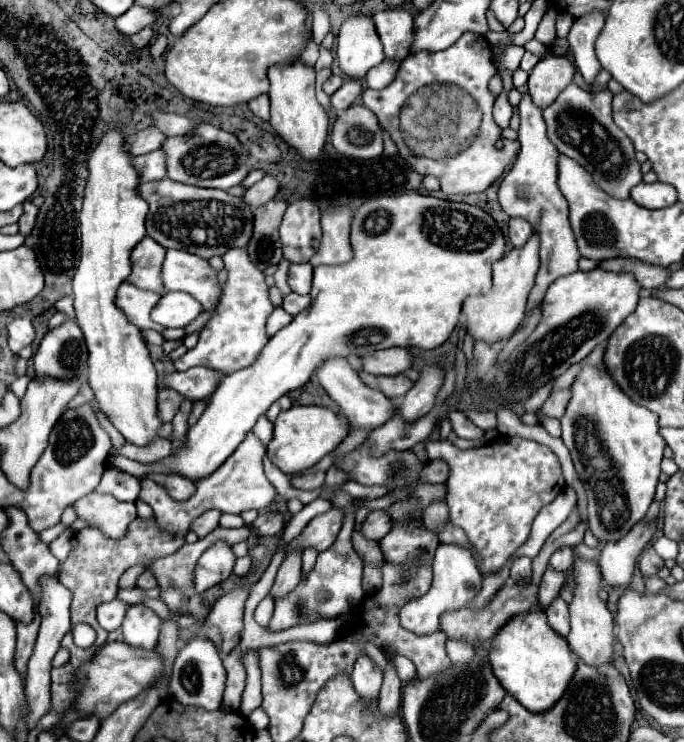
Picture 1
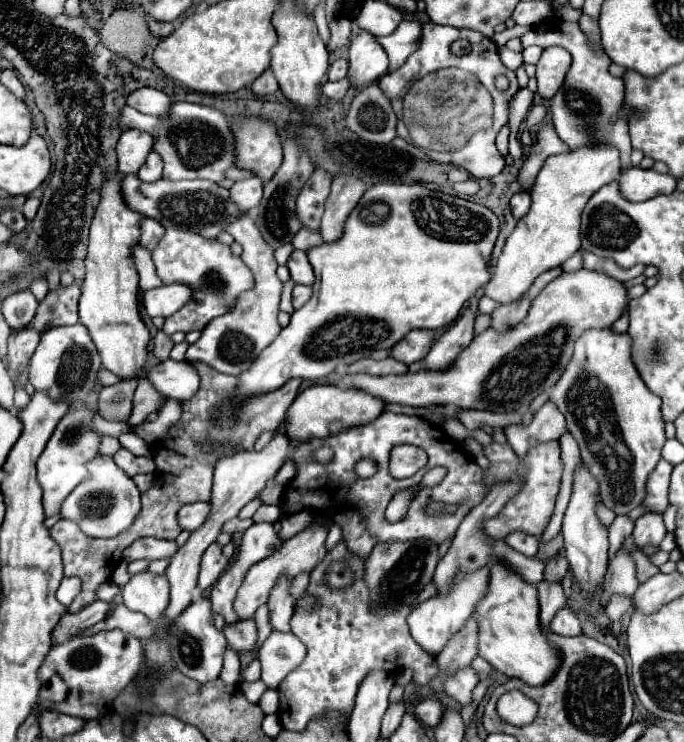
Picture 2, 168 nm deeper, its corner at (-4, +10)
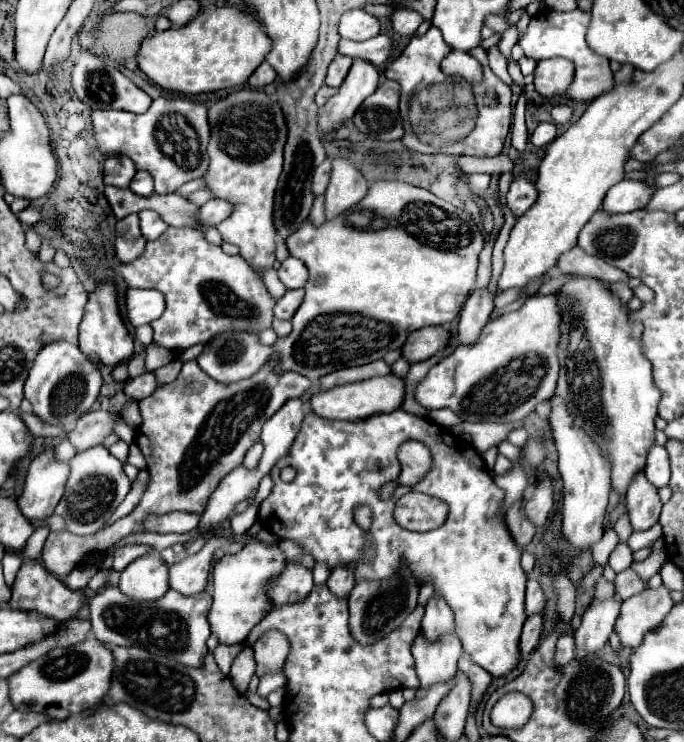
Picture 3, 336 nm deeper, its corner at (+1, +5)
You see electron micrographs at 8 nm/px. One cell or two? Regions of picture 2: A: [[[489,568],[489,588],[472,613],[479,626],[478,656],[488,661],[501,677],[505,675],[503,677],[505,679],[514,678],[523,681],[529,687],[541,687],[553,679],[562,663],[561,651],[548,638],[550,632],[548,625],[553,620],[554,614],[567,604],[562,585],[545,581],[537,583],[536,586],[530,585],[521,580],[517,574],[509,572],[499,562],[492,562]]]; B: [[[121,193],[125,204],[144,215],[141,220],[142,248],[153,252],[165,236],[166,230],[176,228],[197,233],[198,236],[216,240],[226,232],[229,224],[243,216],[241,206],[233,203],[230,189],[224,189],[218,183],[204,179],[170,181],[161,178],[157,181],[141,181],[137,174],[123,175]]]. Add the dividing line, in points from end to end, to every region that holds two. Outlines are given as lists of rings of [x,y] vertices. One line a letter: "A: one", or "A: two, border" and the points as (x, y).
A: two, border (536, 586), (539, 605), (538, 617), (540, 622), (547, 627)
B: two, border (144, 218), (150, 217), (156, 220), (165, 230)

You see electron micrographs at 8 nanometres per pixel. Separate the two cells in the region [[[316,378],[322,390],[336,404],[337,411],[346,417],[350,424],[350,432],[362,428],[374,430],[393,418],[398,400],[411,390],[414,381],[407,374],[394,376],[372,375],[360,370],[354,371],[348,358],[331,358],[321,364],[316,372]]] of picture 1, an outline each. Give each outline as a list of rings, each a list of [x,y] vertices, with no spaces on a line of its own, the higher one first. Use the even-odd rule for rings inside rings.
[[[331,358],[321,364],[316,372],[316,378],[322,386],[322,390],[336,404],[337,411],[346,417],[346,422],[350,424],[350,432],[362,428],[374,430],[380,425],[387,423],[393,418],[397,403],[388,399],[383,392],[372,389],[361,381],[358,371],[354,371],[349,365],[348,358]]]
[[[360,370],[359,378],[365,385],[378,389],[383,392],[388,399],[397,403],[398,400],[411,390],[414,381],[408,378],[407,374],[399,374],[394,376],[372,375]]]

